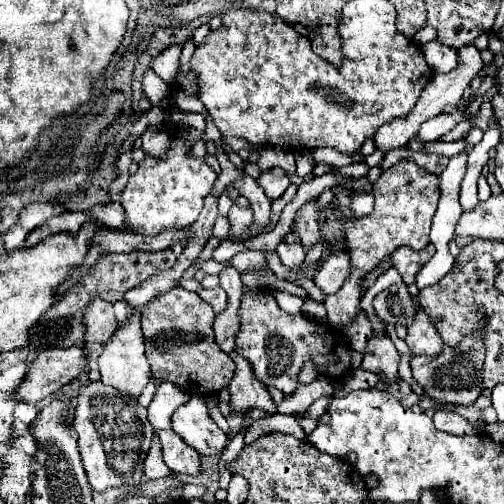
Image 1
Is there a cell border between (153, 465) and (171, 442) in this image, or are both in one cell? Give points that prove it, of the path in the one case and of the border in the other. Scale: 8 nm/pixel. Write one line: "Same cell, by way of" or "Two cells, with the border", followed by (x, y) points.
Two cells, with the border (155, 435), (159, 438), (164, 462), (171, 470), (171, 473)

